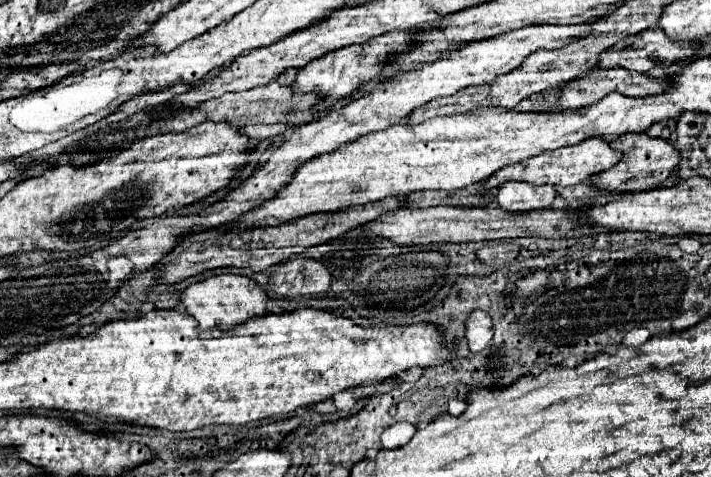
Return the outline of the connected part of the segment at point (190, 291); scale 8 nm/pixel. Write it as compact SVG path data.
M213 275L205 281L193 283L189 285L183 293L181 293L181 307L199 321L199 325L203 329L211 329L211 327L219 327L219 329L231 329L233 325L239 325L251 317L257 315L265 315L267 313L267 293L249 277L243 275Z

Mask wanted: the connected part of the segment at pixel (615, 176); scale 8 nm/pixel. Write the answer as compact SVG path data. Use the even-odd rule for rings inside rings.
M631 133L631 135L617 137L611 143L611 147L619 149L623 153L623 157L609 171L595 175L595 187L597 189L619 191L619 193L653 189L653 187L659 187L673 173L673 169L679 165L679 155L675 153L673 143L667 139L661 139L661 137L649 137L647 133L639 133L639 135Z

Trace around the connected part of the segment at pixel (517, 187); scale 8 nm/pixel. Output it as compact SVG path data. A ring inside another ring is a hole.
M507 181L507 185L499 185L495 193L499 207L513 213L547 209L553 197L553 185L527 185L525 181Z

